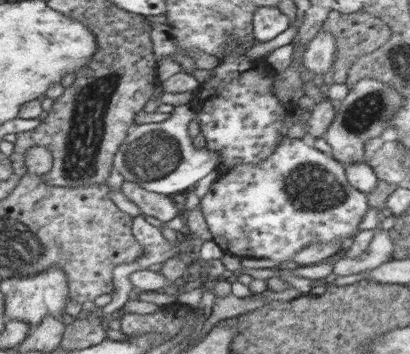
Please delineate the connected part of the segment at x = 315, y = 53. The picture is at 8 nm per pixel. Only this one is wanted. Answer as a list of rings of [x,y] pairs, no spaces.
[[[320,27],[303,53],[304,68],[324,76],[334,66],[332,59],[336,49],[334,35],[328,29]]]

